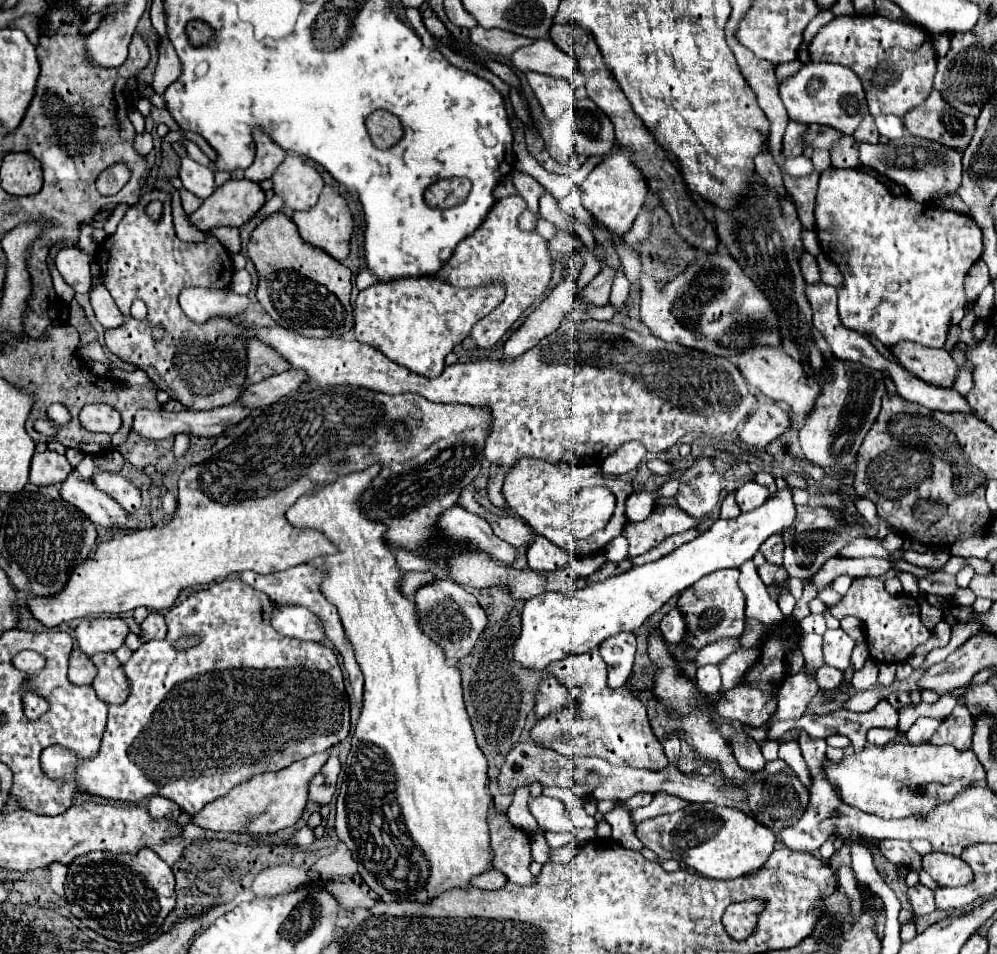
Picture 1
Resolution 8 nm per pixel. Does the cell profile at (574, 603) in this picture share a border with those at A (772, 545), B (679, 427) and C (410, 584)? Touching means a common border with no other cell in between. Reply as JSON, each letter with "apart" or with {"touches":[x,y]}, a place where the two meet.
{"A":{"touches":[767,539]},"B":"apart","C":"apart"}

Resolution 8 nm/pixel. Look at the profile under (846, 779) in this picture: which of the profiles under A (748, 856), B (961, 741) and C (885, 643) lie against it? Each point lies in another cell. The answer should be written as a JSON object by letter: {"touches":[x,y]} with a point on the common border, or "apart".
{"A":"apart","B":{"touches":[949,744]},"C":"apart"}

